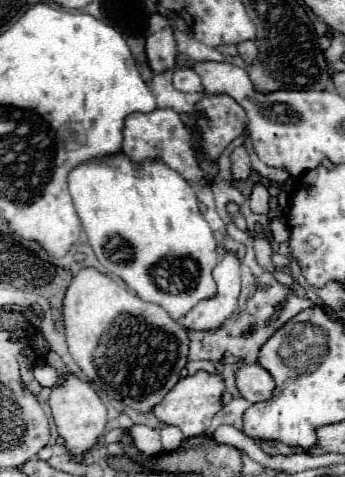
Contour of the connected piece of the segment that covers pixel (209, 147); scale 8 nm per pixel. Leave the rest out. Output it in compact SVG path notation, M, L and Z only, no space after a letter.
M225 94L203 98L197 104L197 110L207 116L199 118L203 150L209 158L215 160L225 150L225 146L245 130L245 110Z

